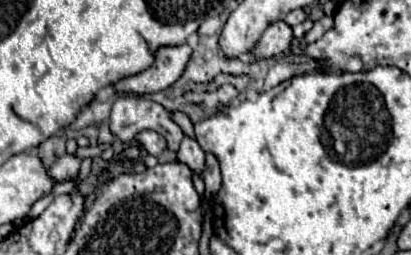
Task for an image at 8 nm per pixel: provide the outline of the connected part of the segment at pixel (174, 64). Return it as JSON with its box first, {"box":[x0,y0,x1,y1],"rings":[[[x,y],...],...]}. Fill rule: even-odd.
{"box":[116,44,192,94],"rings":[[[188,44],[174,46],[162,46],[154,54],[154,64],[134,76],[126,76],[116,84],[116,92],[134,92],[134,94],[152,94],[158,90],[166,90],[170,84],[174,84],[188,60],[190,60],[192,48]]]}

